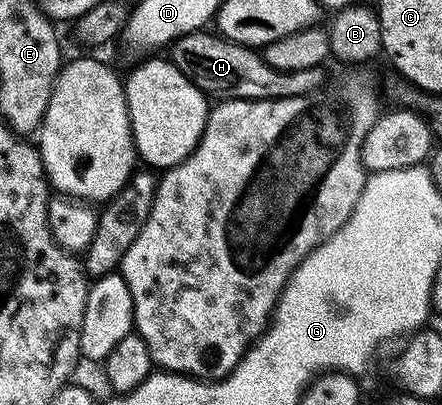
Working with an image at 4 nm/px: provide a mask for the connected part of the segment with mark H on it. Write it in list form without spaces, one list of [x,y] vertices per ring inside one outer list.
[[[203,28],[171,42],[168,47],[168,61],[176,68],[180,68],[182,75],[192,80],[192,84],[196,84],[196,88],[211,99],[235,98],[249,102],[263,102],[297,98],[315,94],[327,85],[326,68],[323,65],[298,70],[281,70],[268,64],[255,47],[242,46],[222,37],[218,32],[209,34],[210,32],[209,29]]]

